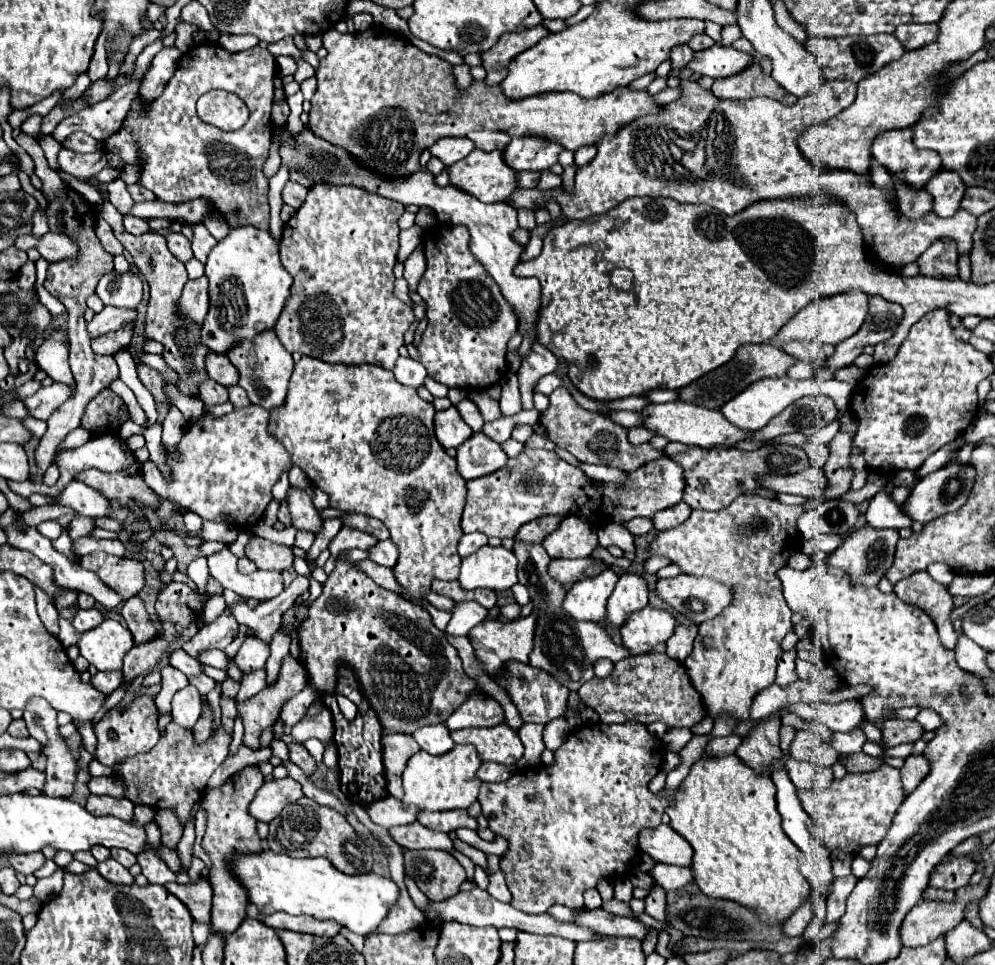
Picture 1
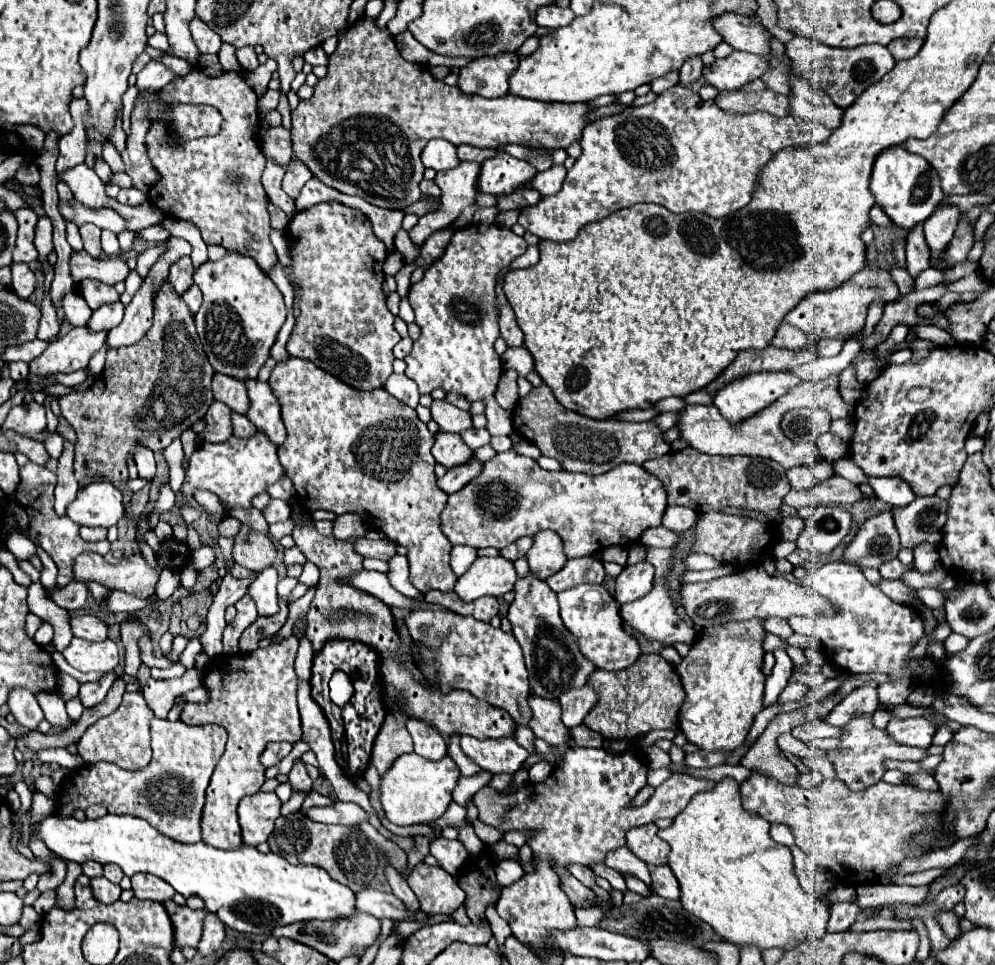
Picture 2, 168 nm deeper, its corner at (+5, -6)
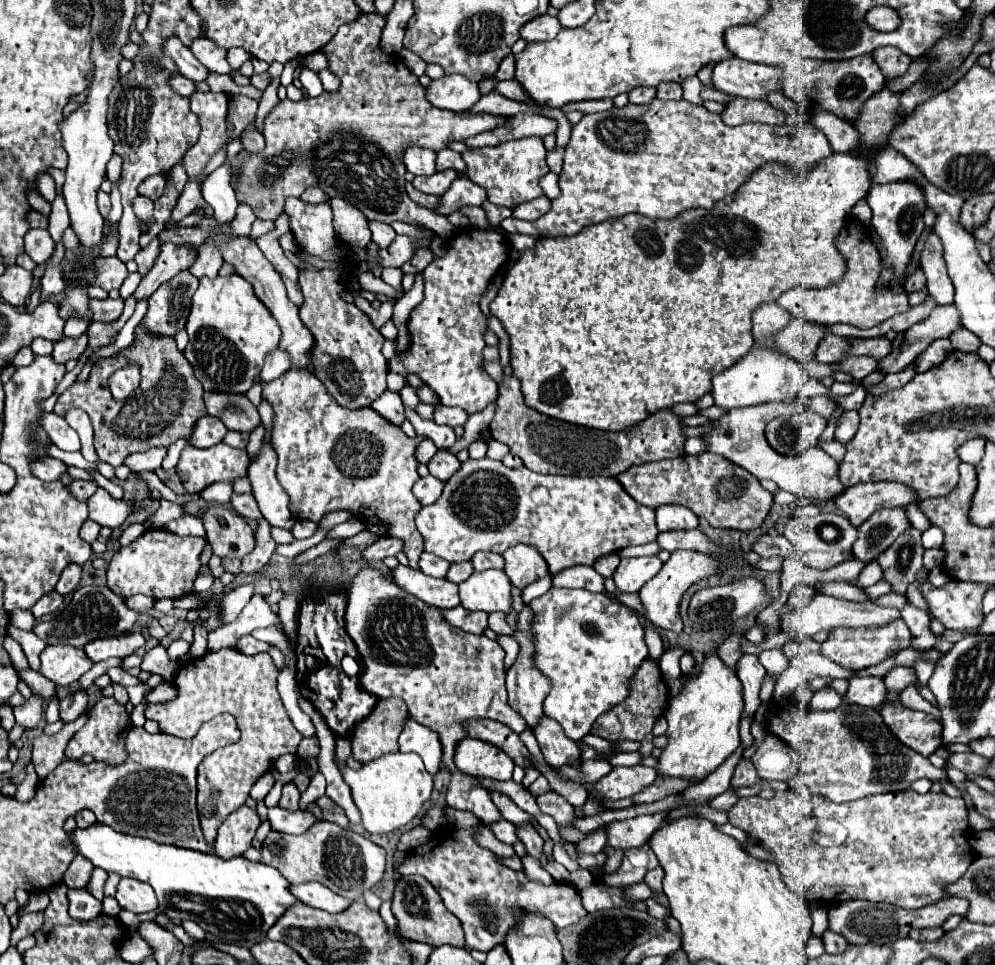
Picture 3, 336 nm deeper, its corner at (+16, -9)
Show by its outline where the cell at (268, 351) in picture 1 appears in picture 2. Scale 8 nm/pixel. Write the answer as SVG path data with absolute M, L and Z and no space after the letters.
M247 380L245 386L251 398L251 408L247 412L247 418L275 446L281 446L285 442L285 426L281 422L281 408L279 402L275 400L275 394L271 392L269 384L259 380Z

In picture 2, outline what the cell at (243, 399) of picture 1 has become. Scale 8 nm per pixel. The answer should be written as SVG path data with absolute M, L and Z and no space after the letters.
M233 412L233 434L239 438L251 438L255 436L257 428L247 420L247 416L241 416L237 412Z

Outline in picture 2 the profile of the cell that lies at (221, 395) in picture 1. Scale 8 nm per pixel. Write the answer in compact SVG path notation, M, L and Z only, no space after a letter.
M213 402L203 420L205 420L205 430L201 432L199 440L217 444L217 442L225 442L233 436L231 410L223 402Z

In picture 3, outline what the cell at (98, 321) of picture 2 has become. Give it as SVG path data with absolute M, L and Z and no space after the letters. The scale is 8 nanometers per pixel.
M82 333L80 337L62 337L60 341L54 343L52 357L58 363L66 363L70 359L80 357L80 353L86 349L86 345L88 345L88 333Z

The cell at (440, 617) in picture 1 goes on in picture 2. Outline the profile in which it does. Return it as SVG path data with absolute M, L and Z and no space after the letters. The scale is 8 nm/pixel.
M517 726L519 728L519 736L517 736L517 744L521 744L531 756L537 754L535 752L535 734L527 728L527 726Z

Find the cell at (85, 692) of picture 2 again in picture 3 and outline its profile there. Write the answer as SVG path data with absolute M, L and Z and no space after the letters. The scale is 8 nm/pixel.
M76 691L76 693L66 695L60 701L60 719L64 723L74 721L86 709L86 705L88 705L88 693L86 691Z

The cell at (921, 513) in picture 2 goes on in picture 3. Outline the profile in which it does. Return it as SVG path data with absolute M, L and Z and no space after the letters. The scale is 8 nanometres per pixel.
M908 527L904 535L900 535L888 551L884 551L876 561L884 569L884 579L892 583L896 593L906 593L906 585L914 581L916 571L922 569L922 533L916 527Z

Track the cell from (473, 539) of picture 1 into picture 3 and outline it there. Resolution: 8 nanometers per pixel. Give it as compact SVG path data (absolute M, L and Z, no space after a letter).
M422 553L420 555L420 571L430 575L430 577L446 577L450 569L450 563L446 559L440 559L438 555L432 555L432 553Z

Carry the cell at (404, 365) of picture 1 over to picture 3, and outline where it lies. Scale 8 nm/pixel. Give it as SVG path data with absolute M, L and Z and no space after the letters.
M386 389L384 395L380 395L380 397L372 403L372 409L378 411L378 413L380 413L384 419L388 419L390 423L402 425L402 421L406 419L400 393L398 393L398 391L392 391L392 389Z

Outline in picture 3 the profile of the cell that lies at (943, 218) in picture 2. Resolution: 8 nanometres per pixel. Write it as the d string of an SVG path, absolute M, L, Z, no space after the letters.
M932 231L926 237L924 249L920 253L920 265L926 273L926 289L936 299L938 305L952 303L954 299L954 285L948 277L948 269L944 263L944 249L940 243L940 237Z

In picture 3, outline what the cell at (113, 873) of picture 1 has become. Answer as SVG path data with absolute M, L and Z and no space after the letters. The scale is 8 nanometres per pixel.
M88 889L80 891L68 891L68 901L70 901L70 917L80 919L80 921L90 921L102 913L102 901L94 899Z

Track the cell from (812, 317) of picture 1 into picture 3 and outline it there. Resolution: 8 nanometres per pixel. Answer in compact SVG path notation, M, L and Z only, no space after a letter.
M848 219L844 225L840 237L838 237L838 249L844 255L848 263L848 271L842 281L824 287L824 289L790 289L780 295L776 301L780 307L784 307L790 317L802 317L820 325L834 325L834 323L848 323L858 329L870 329L886 319L890 319L896 313L908 311L908 299L906 293L894 295L890 289L876 289L880 273L882 273L882 257L878 249L870 243L870 229L854 219Z

